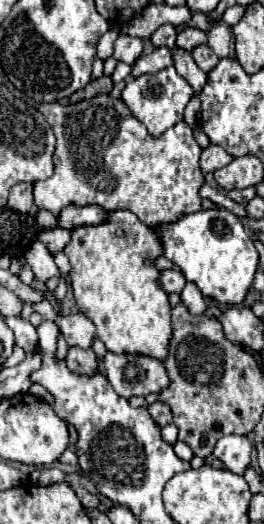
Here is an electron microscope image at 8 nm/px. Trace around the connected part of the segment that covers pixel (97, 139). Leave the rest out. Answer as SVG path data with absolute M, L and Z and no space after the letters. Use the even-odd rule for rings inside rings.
M108 94L68 106L44 102L38 110L52 126L58 144L54 174L34 184L36 206L50 210L54 216L72 202L96 204L108 212L130 210L152 228L200 210L198 188L204 184L204 174L198 160L202 148L184 120L164 134L152 136L120 98Z

